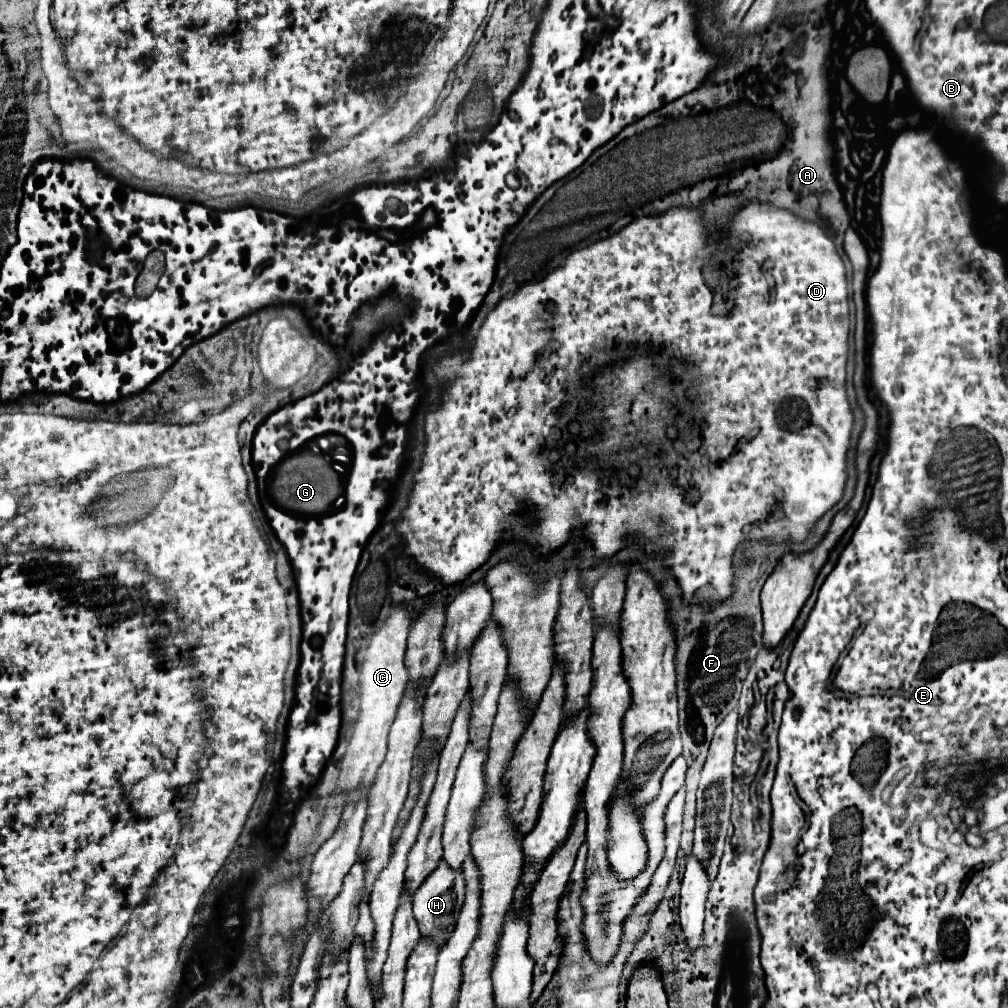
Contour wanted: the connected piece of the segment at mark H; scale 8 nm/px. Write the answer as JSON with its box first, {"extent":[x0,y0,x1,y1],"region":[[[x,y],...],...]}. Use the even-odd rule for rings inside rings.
{"extent":[412,862,464,948],"region":[[[440,862],[440,866],[426,878],[426,882],[412,896],[414,918],[420,926],[422,938],[428,938],[428,940],[436,942],[438,948],[442,948],[444,942],[448,942],[448,936],[452,936],[452,930],[456,926],[456,918],[458,918],[458,912],[462,908],[462,902],[464,902],[462,870],[448,870],[448,866],[444,866],[444,862]]]}

